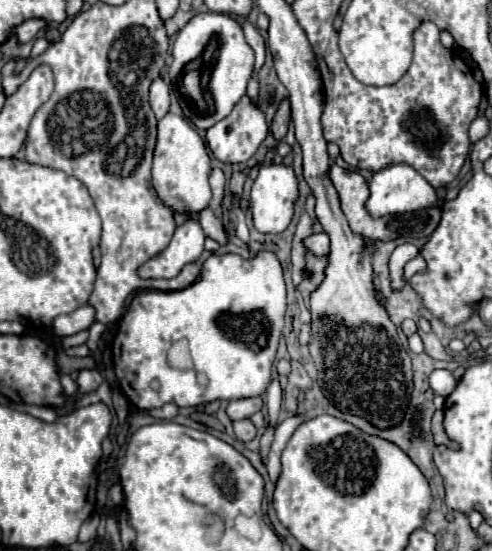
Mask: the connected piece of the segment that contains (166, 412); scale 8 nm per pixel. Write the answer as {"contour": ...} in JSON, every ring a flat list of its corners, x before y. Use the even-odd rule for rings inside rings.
{"contour":[[168,403,158,409,145,410,150,416,157,419,171,419,178,414,178,407,173,403]]}

